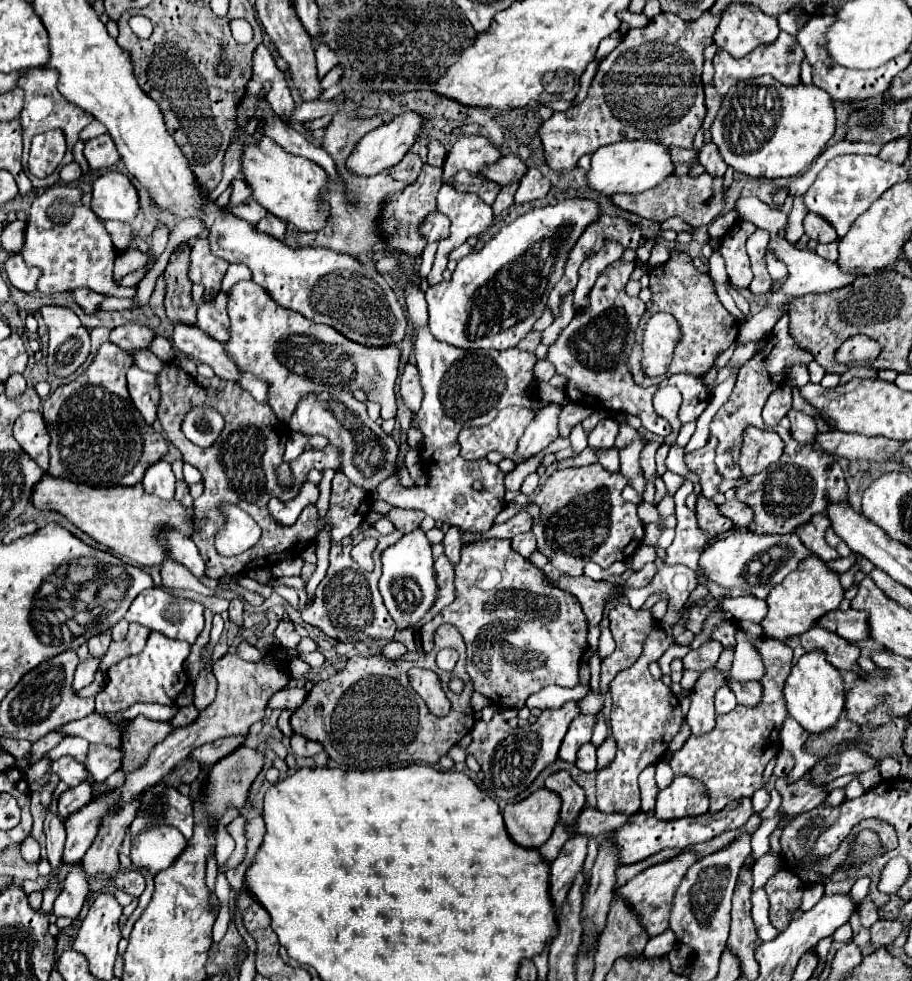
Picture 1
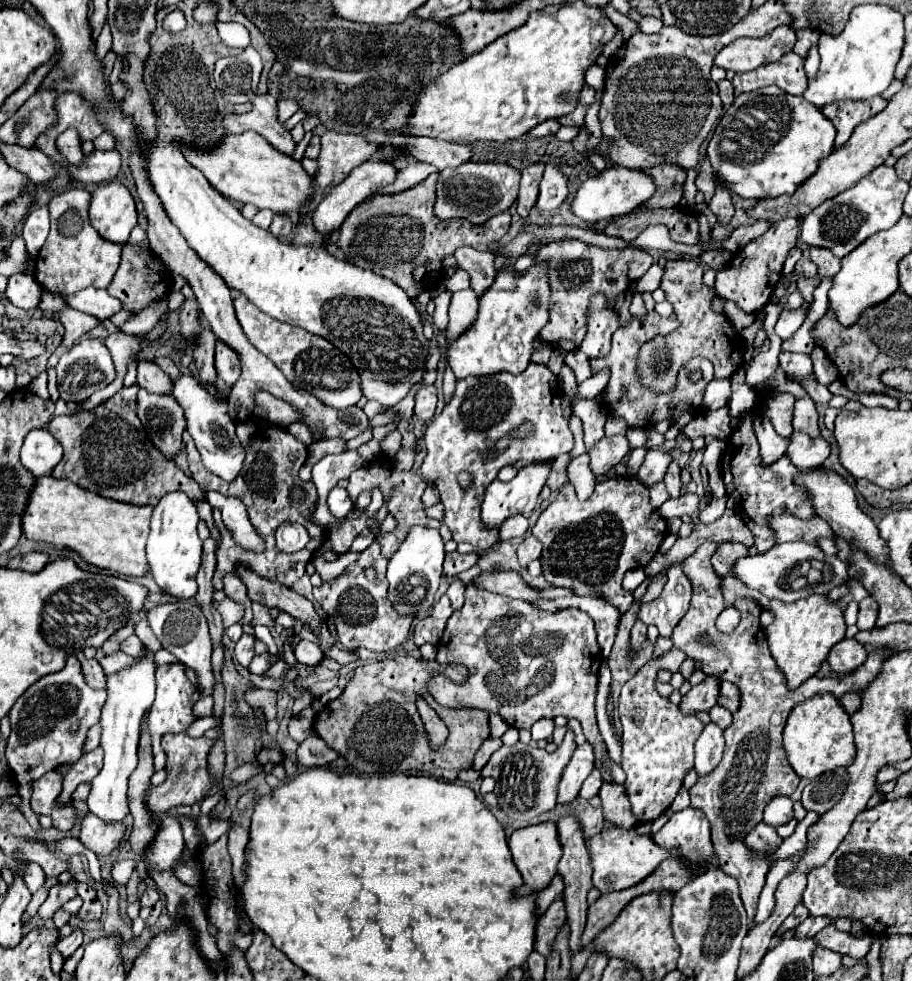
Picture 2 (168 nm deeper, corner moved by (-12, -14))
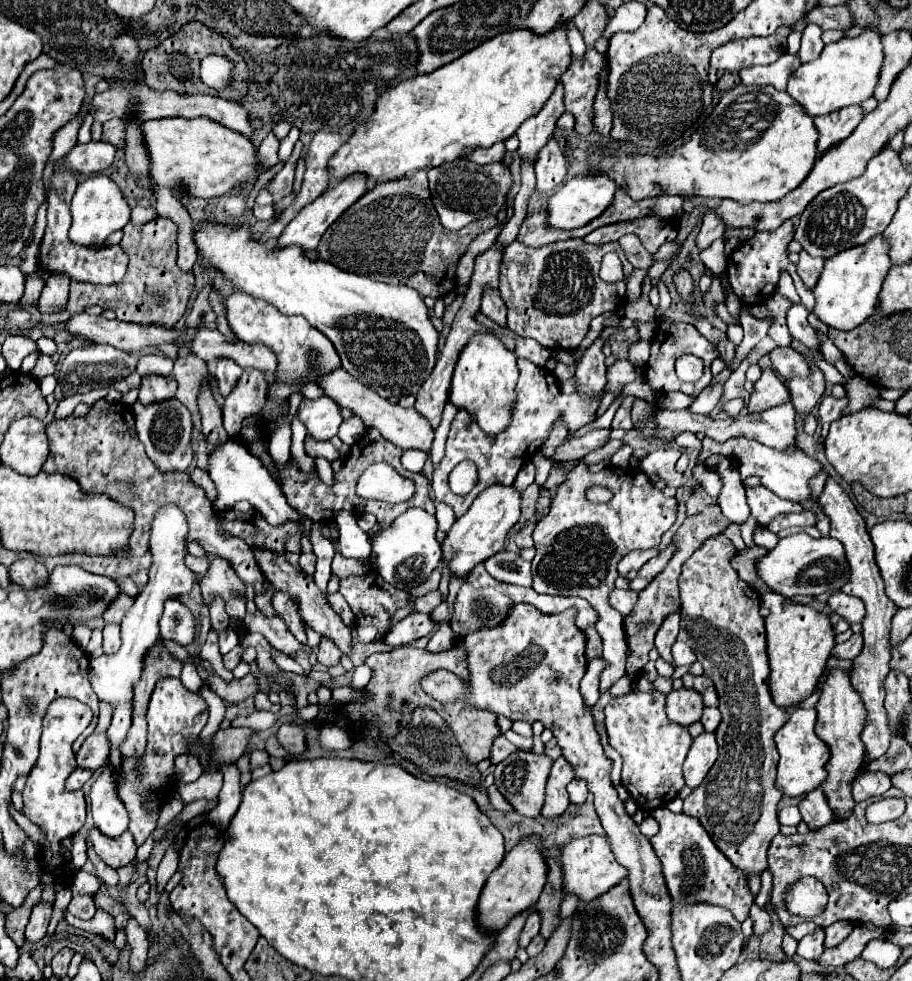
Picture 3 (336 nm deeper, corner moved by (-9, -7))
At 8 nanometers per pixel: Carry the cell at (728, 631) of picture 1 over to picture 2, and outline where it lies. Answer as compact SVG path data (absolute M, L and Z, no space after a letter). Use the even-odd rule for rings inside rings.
M707 541L699 545L695 553L689 555L683 563L683 571L687 579L691 579L693 597L691 609L679 621L679 627L675 627L673 631L673 645L687 653L691 659L699 661L705 675L731 681L739 687L741 707L733 713L731 727L725 729L725 755L721 763L711 771L711 775L701 777L697 781L689 795L691 807L703 811L711 823L711 841L721 871L729 877L735 877L739 883L741 901L745 905L751 929L759 893L765 885L765 875L769 871L769 863L765 859L759 859L759 855L755 855L753 849L743 845L743 835L747 835L751 827L763 821L763 809L769 803L769 799L773 799L775 795L791 795L799 785L799 779L791 771L781 743L781 733L789 713L797 703L803 703L817 695L831 693L837 699L845 693L861 695L867 689L867 683L879 677L879 671L883 669L883 659L895 655L895 651L889 647L873 649L867 657L867 663L859 667L859 671L851 671L851 675L825 679L811 677L799 689L789 691L785 675L783 671L779 671L775 659L771 657L765 633L759 627L759 615L763 611L759 603L751 599L737 599L735 609L739 609L741 613L739 625L731 633L719 633L719 629L715 627L719 613L725 609L725 599L721 593L723 579L711 567L711 555L715 553L715 547L717 543Z

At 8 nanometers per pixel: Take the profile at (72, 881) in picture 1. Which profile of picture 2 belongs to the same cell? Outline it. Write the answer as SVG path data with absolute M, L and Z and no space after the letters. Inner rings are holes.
M73 931L69 937L65 937L65 939L61 939L57 943L57 951L61 953L63 959L69 959L81 943L83 943L83 933L81 931Z

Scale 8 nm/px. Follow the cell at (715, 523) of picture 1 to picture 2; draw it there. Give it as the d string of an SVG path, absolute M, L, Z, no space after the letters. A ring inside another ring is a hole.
M721 543L717 547L711 563L713 563L713 569L717 575L735 577L735 575L731 575L731 567L735 565L735 559L741 559L747 555L749 555L749 549L741 543Z

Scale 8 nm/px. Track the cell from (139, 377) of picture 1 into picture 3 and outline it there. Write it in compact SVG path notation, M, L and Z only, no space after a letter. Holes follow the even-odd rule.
M170 398L162 402L142 404L136 400L132 404L134 420L136 420L136 432L140 436L140 442L146 446L148 458L162 470L186 470L192 462L192 448L190 448L190 434L192 434L192 418L188 408L180 404L180 400Z

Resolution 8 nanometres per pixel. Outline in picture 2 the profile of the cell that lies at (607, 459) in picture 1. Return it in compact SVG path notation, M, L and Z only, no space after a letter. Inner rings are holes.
M649 449L639 473L635 475L635 479L639 479L643 485L653 485L657 481L663 479L669 463L673 461L673 457L665 451L659 451L659 449Z

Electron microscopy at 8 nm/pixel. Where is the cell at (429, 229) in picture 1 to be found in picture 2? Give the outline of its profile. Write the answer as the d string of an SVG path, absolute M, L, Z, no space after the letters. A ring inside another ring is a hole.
M459 247L459 251L455 251L455 259L457 265L469 273L471 289L477 295L483 295L483 291L487 291L487 287L491 287L491 283L495 281L495 253L481 253L471 247Z

